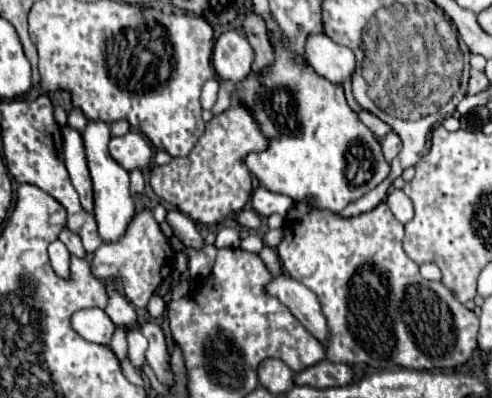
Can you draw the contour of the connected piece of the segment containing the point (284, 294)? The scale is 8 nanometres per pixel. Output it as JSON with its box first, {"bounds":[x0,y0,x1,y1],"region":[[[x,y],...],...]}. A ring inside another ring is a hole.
{"bounds":[265,274,329,342],"region":[[[281,274],[281,276],[273,276],[273,280],[265,286],[265,292],[269,296],[275,296],[281,304],[285,304],[291,314],[319,340],[319,342],[327,342],[329,338],[329,330],[327,330],[327,320],[321,312],[321,304],[317,300],[317,296],[303,286],[301,282],[297,282],[295,278],[291,278],[289,274]]]}

